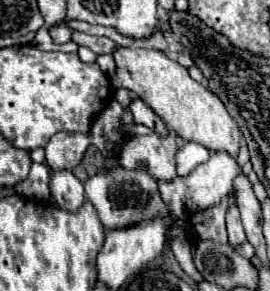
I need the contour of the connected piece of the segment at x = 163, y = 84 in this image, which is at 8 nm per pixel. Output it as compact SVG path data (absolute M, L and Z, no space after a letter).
M139 46L129 48L115 48L113 60L117 66L115 76L111 78L111 84L115 88L127 88L141 100L145 100L157 116L161 116L169 130L177 132L183 140L193 140L209 150L225 150L231 156L239 150L241 130L227 112L225 104L211 94L205 86L195 82L187 68L183 68L179 62L171 60L161 50L149 50Z

